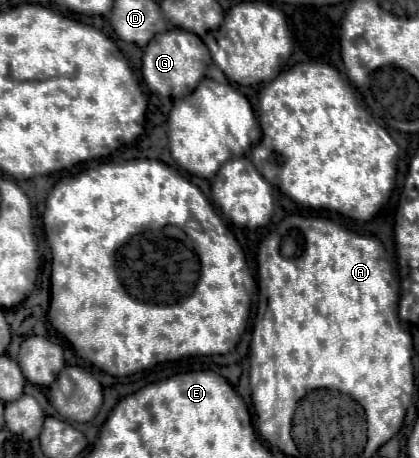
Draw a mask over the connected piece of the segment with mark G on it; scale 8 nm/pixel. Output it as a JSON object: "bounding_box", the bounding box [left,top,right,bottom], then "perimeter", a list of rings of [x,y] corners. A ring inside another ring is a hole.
{"bounding_box":[143,28,211,97],"perimeter":[[[179,28],[159,33],[144,48],[143,54],[143,79],[153,93],[159,93],[163,97],[183,97],[187,93],[193,93],[193,89],[204,77],[207,65],[211,63],[209,49],[203,45],[203,41],[195,33]]]}

